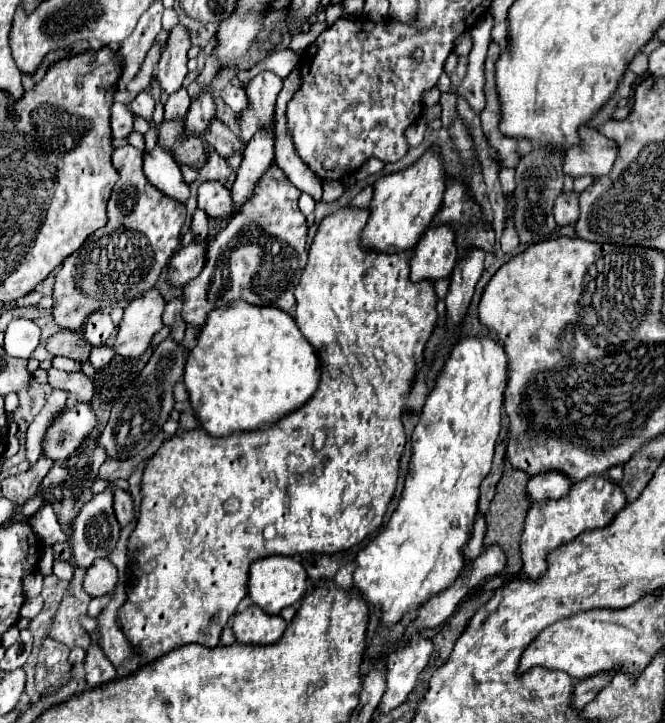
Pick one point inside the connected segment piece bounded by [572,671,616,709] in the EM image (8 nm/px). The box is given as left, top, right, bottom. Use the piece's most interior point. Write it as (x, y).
(585, 690)

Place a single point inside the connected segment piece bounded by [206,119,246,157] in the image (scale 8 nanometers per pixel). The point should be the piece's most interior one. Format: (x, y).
(225, 143)

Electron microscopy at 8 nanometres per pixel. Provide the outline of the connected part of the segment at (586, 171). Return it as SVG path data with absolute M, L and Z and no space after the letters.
M580 127L582 143L564 155L564 173L570 177L604 177L616 161L616 141L604 137L598 129Z

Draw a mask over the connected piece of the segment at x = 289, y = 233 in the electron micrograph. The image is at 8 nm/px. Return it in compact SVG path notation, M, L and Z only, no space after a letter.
M274 163L264 177L260 179L254 195L242 205L240 213L216 235L216 239L210 243L208 253L206 253L206 265L202 273L188 281L184 285L184 309L182 309L182 319L190 325L202 327L208 319L208 313L224 307L232 301L248 301L252 305L268 305L268 307L278 307L284 311L292 311L294 307L294 287L298 285L300 273L306 265L308 253L306 253L306 217L298 209L298 197L302 195L300 189L296 189L284 171Z

